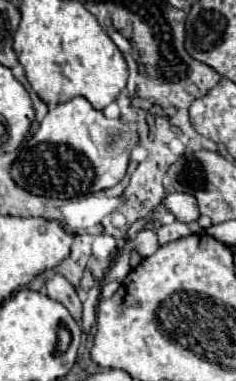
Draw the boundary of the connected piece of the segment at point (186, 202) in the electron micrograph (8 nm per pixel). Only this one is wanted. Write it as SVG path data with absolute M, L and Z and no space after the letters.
M170 193L164 199L164 205L176 215L178 221L182 223L192 223L200 217L200 209L198 209L198 201L194 195L190 193Z

